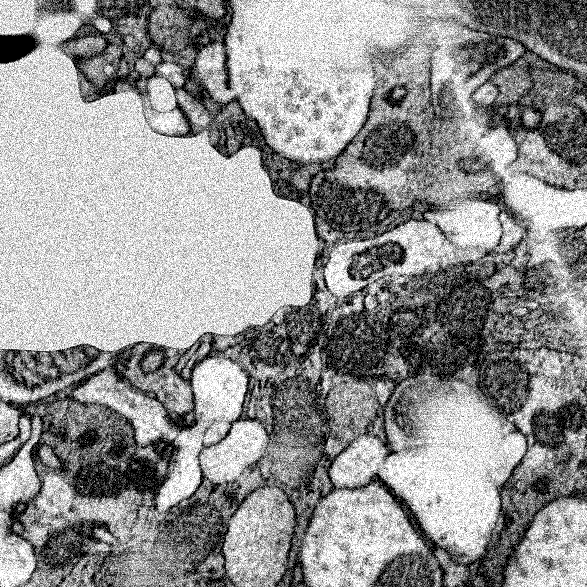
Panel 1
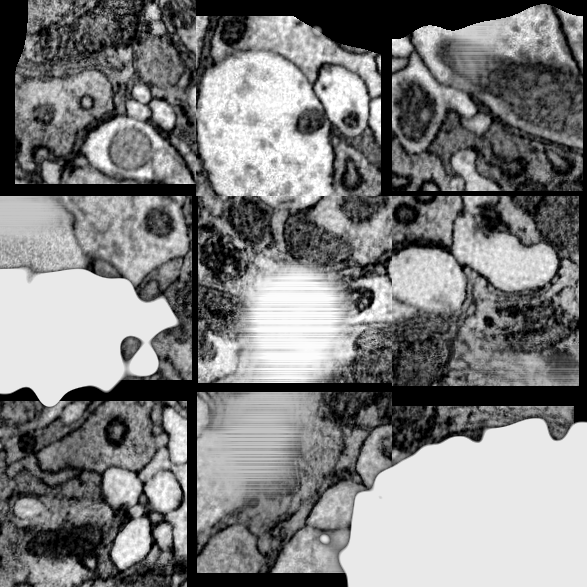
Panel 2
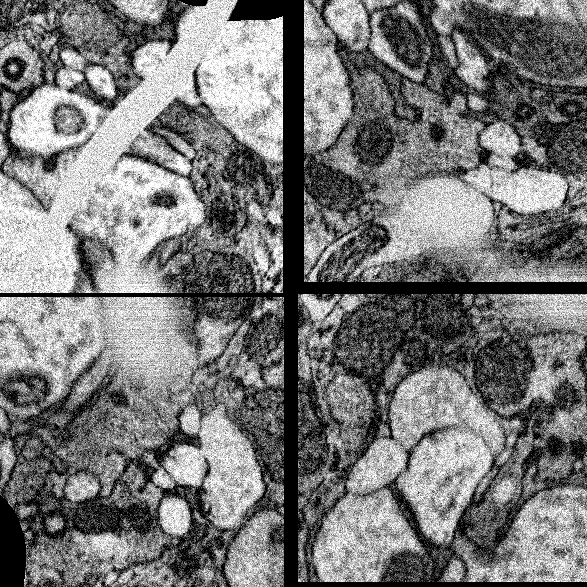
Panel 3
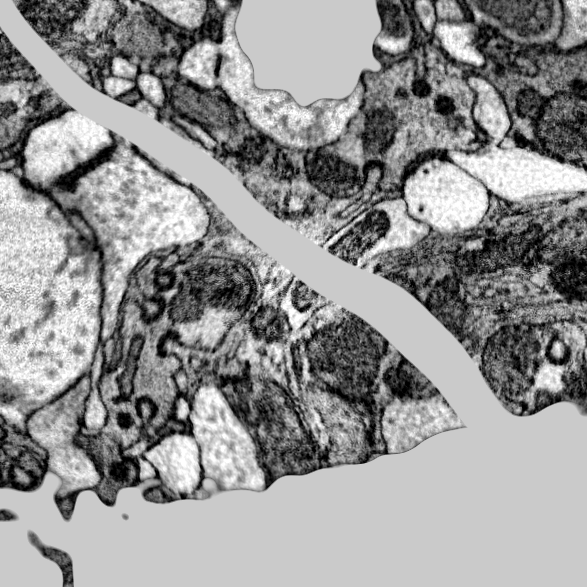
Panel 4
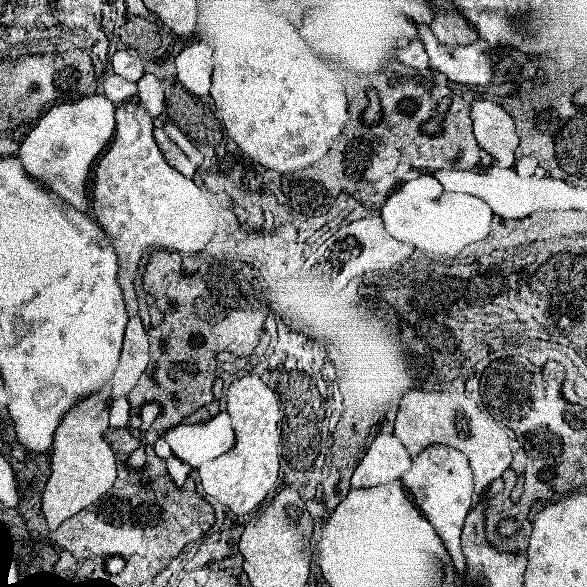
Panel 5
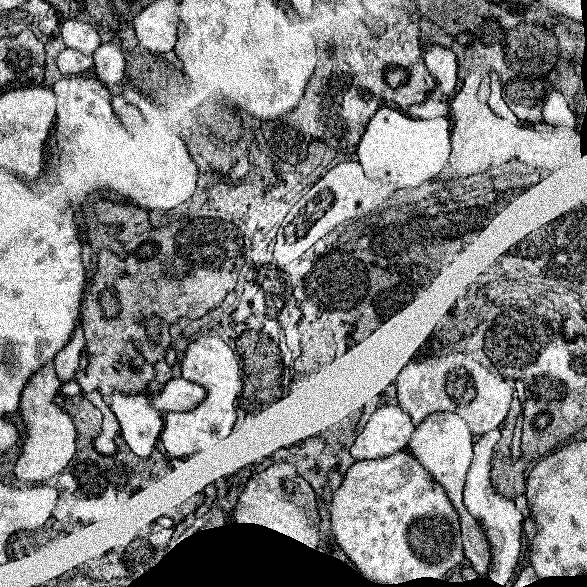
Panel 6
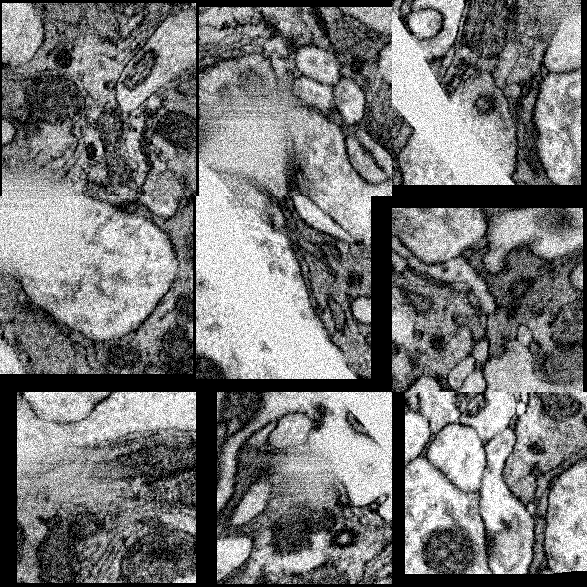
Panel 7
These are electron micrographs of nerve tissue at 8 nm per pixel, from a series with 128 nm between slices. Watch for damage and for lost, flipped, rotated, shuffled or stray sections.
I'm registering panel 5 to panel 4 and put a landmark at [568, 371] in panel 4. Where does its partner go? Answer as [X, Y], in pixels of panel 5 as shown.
[553, 401]

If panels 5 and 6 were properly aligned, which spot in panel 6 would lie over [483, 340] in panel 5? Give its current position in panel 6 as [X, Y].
[471, 292]

